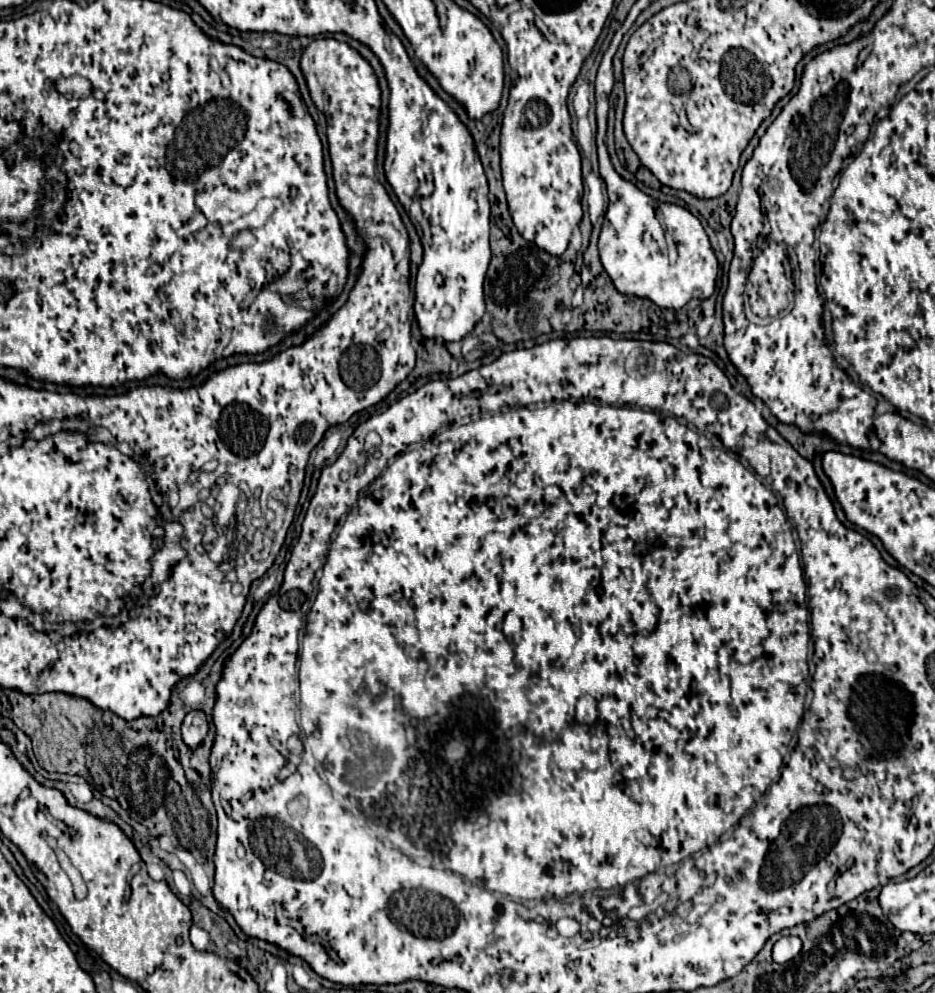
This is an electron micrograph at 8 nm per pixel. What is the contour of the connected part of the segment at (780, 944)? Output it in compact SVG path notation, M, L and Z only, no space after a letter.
M781 936L771 948L773 962L779 964L793 960L795 956L799 956L799 952L801 952L801 940L797 936Z

